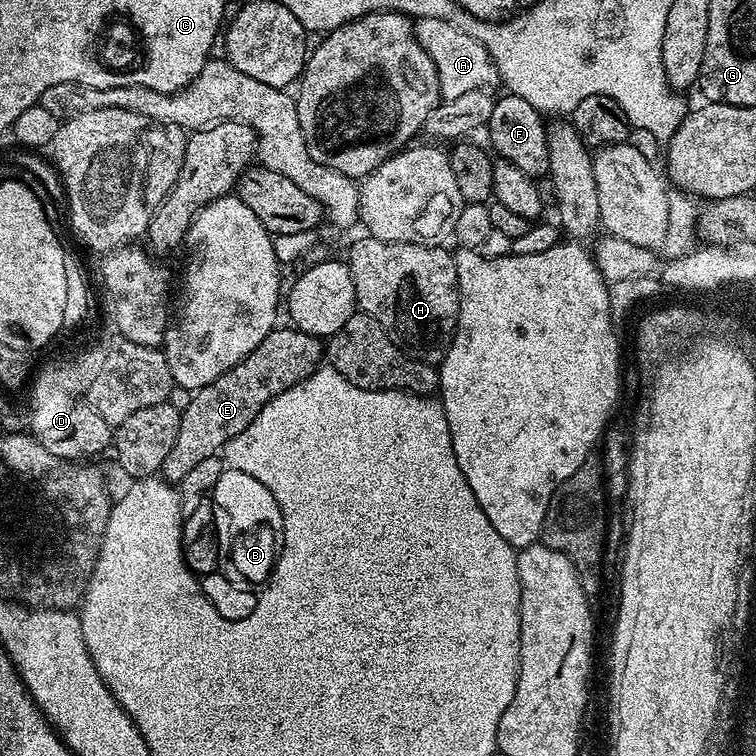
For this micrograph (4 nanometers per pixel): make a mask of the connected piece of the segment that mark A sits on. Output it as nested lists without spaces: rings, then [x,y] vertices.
[[[421,16],[415,21],[414,35],[416,41],[422,46],[422,50],[430,54],[430,62],[434,62],[438,70],[441,101],[453,100],[462,94],[470,94],[470,90],[487,89],[492,86],[488,84],[497,83],[496,66],[486,46],[481,40],[475,40],[470,34],[463,32],[452,21]]]

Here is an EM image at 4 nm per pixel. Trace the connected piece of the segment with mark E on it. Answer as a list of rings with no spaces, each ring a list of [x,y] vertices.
[[[295,326],[287,327],[273,328],[272,333],[262,338],[262,342],[258,342],[256,349],[245,360],[238,362],[238,366],[226,370],[222,378],[214,378],[214,382],[191,393],[192,401],[183,405],[180,413],[178,438],[162,469],[163,479],[167,483],[176,486],[183,482],[186,474],[190,474],[198,462],[217,455],[228,441],[242,434],[242,430],[246,430],[246,426],[258,418],[262,406],[321,367],[326,356],[321,337],[301,332]]]

